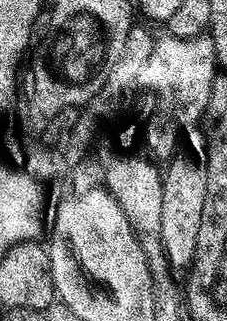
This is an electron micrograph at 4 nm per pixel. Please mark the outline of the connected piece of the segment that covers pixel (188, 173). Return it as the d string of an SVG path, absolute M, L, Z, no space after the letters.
M176 154L164 170L161 195L161 239L169 268L174 274L192 268L201 212L207 194L207 168L197 158Z

